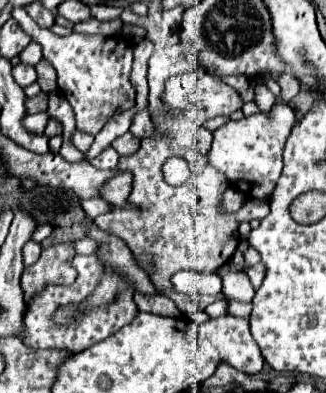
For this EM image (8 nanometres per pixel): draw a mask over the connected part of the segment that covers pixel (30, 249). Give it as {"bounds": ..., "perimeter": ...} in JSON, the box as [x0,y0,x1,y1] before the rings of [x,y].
{"bounds":[22,242,40,268],"perimeter":[[[28,242],[24,248],[22,248],[22,258],[24,258],[24,266],[28,268],[28,266],[32,266],[36,260],[38,260],[38,256],[40,256],[40,244],[38,242]]]}

